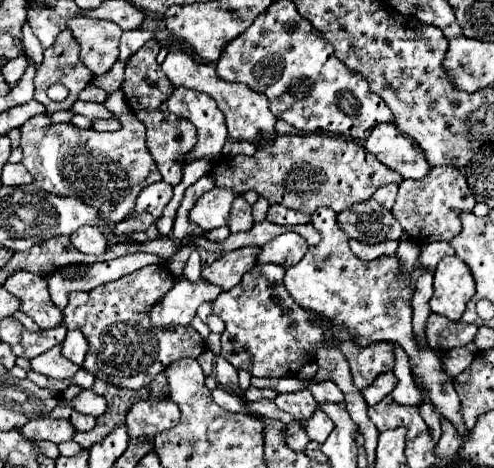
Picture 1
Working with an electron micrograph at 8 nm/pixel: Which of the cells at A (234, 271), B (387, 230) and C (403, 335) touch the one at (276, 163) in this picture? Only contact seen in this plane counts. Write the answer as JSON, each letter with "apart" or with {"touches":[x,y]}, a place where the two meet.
{"A":"apart","B":{"touches":[354,204]},"C":{"touches":[326,207]}}

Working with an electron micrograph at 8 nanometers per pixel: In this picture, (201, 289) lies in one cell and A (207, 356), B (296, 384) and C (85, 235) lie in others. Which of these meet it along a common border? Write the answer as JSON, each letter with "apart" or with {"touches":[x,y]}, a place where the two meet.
{"A":"apart","B":"apart","C":"apart"}

